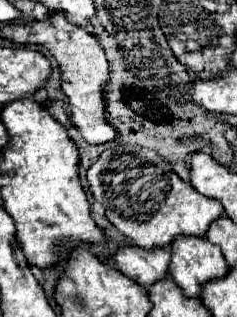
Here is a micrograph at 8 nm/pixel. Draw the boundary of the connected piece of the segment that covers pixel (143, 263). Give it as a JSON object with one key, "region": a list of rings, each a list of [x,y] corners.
{"region":[[[132,245],[122,247],[114,261],[118,263],[118,269],[136,281],[142,287],[150,287],[156,281],[168,277],[168,265],[170,265],[170,249],[154,249],[146,253],[146,249],[138,249]]]}

